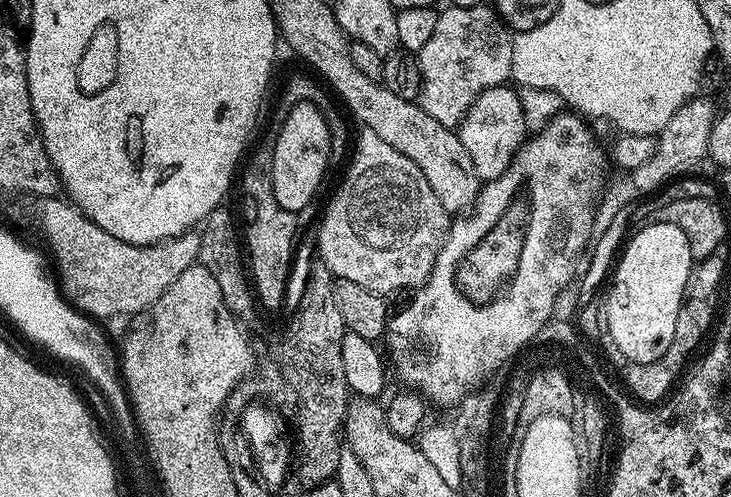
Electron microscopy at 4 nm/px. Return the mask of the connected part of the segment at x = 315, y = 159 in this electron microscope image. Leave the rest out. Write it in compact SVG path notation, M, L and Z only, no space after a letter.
M307 102L294 105L278 130L277 144L274 146L272 180L278 205L298 213L311 200L317 199L316 191L328 172L331 153L330 130L326 126L323 111Z

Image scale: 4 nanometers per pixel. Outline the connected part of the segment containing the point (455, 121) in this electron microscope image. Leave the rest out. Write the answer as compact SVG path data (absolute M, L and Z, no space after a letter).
M478 2L470 7L449 7L437 15L433 36L416 54L420 70L421 108L439 115L444 125L459 125L476 96L505 83L512 73L512 34L493 5Z

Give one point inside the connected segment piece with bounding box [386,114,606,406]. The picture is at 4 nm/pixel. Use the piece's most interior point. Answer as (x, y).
(498, 261)

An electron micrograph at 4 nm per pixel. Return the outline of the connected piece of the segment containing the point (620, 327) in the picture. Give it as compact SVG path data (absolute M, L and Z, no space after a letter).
M648 225L633 231L623 245L610 280L612 289L606 294L606 313L614 343L630 362L652 363L670 348L693 263L687 234L676 225Z

